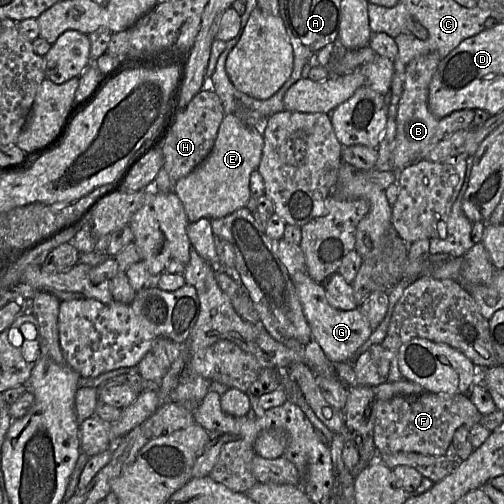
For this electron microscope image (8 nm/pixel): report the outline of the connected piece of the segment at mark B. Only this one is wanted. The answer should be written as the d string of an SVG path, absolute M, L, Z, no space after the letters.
M433 52L414 58L406 66L403 92L397 108L395 146L392 157L392 169L396 173L415 161L425 158L445 137L460 130L469 130L473 125L474 110L454 111L440 119L429 110L429 85L441 60L443 59Z

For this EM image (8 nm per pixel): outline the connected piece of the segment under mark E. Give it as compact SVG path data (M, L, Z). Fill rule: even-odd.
M235 113L224 115L209 155L173 187L189 222L224 217L246 207L251 195L250 175L259 166L263 145L263 137L256 128L245 124Z

